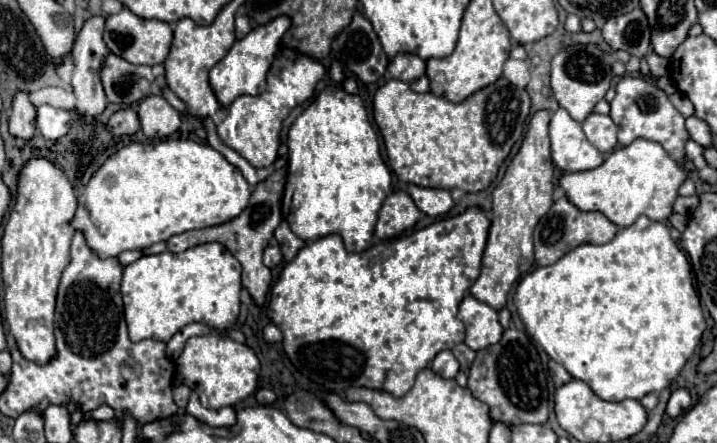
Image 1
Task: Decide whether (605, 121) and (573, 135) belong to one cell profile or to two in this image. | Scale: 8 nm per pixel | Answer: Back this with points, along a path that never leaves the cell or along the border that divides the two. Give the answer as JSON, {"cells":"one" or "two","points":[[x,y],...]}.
{"cells":"two","points":[[582,123],[582,128],[585,132],[585,135],[587,136],[587,139],[602,154],[605,155]]}

